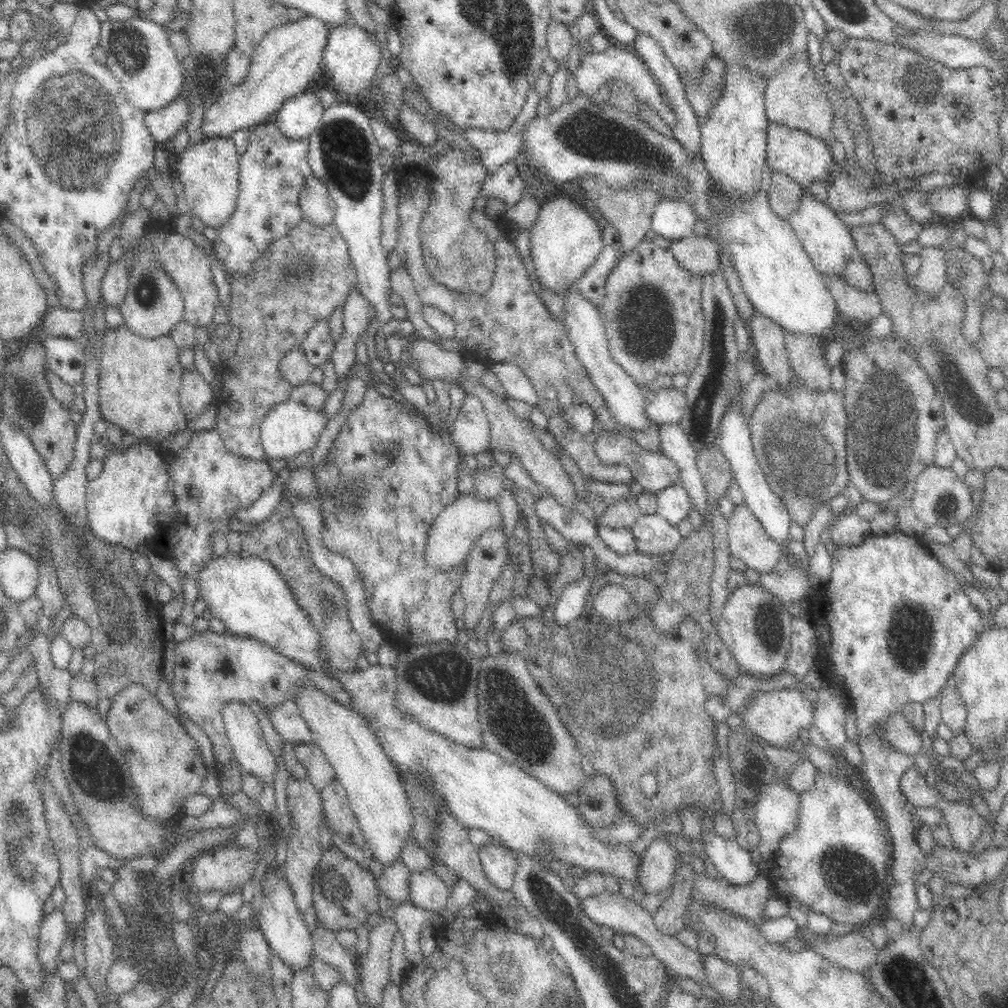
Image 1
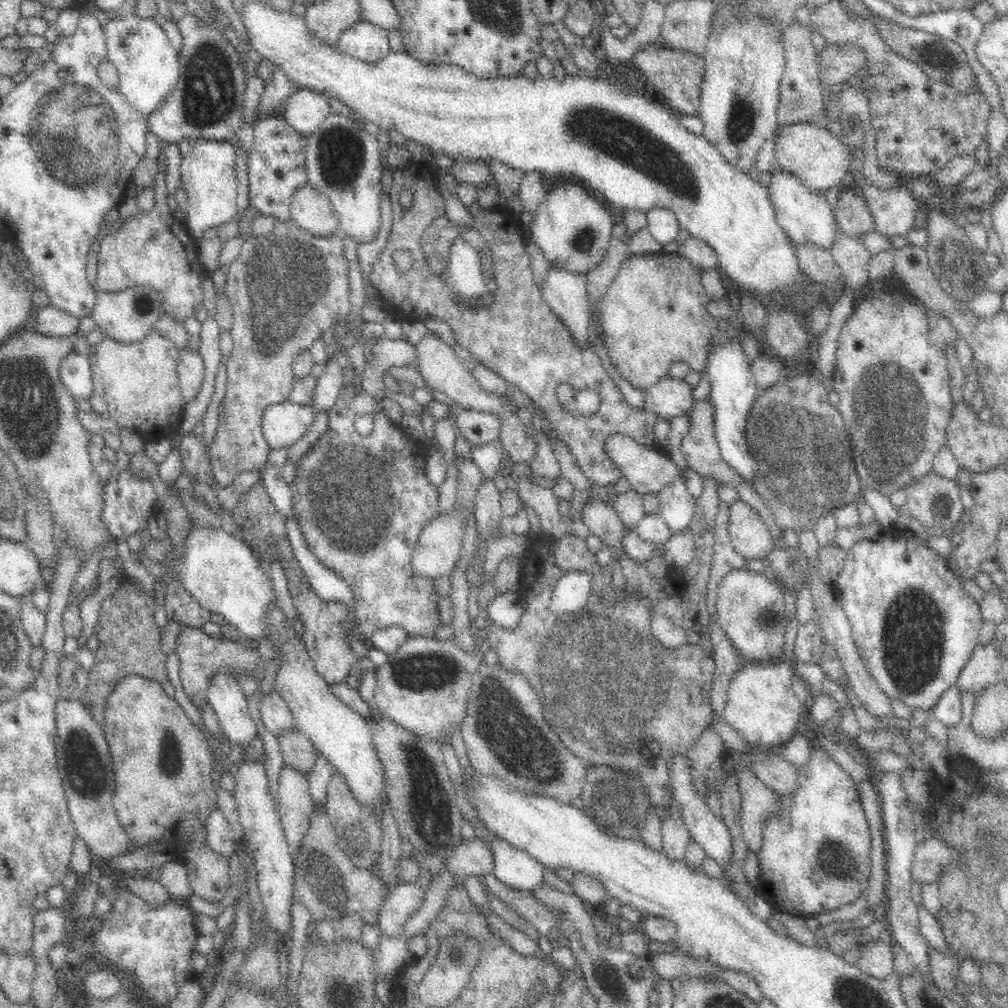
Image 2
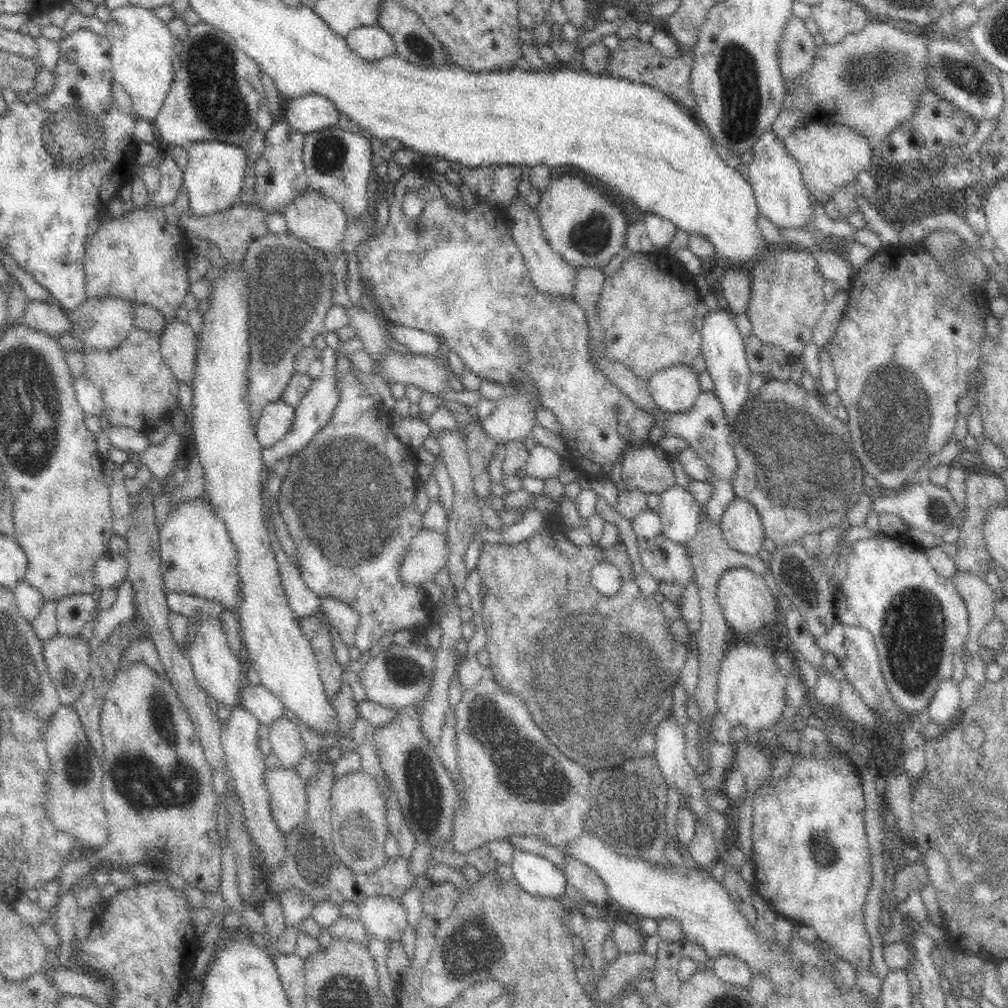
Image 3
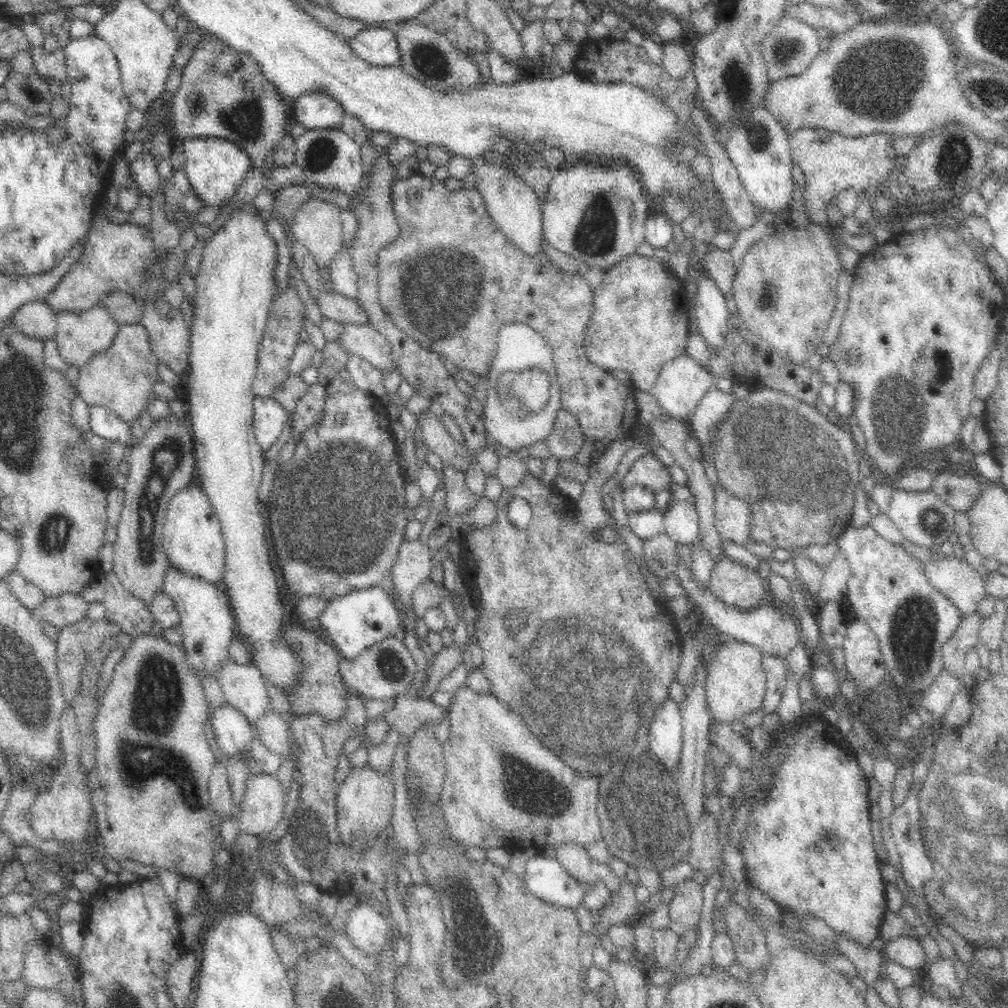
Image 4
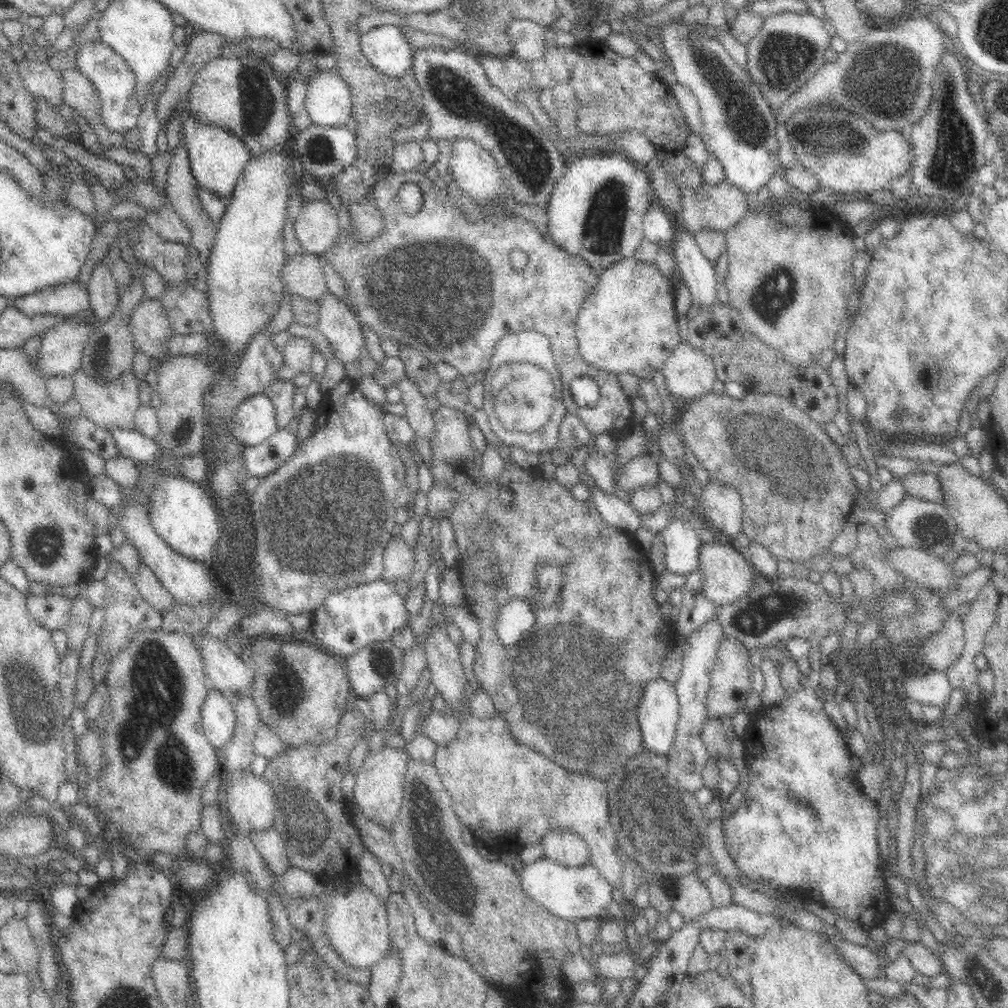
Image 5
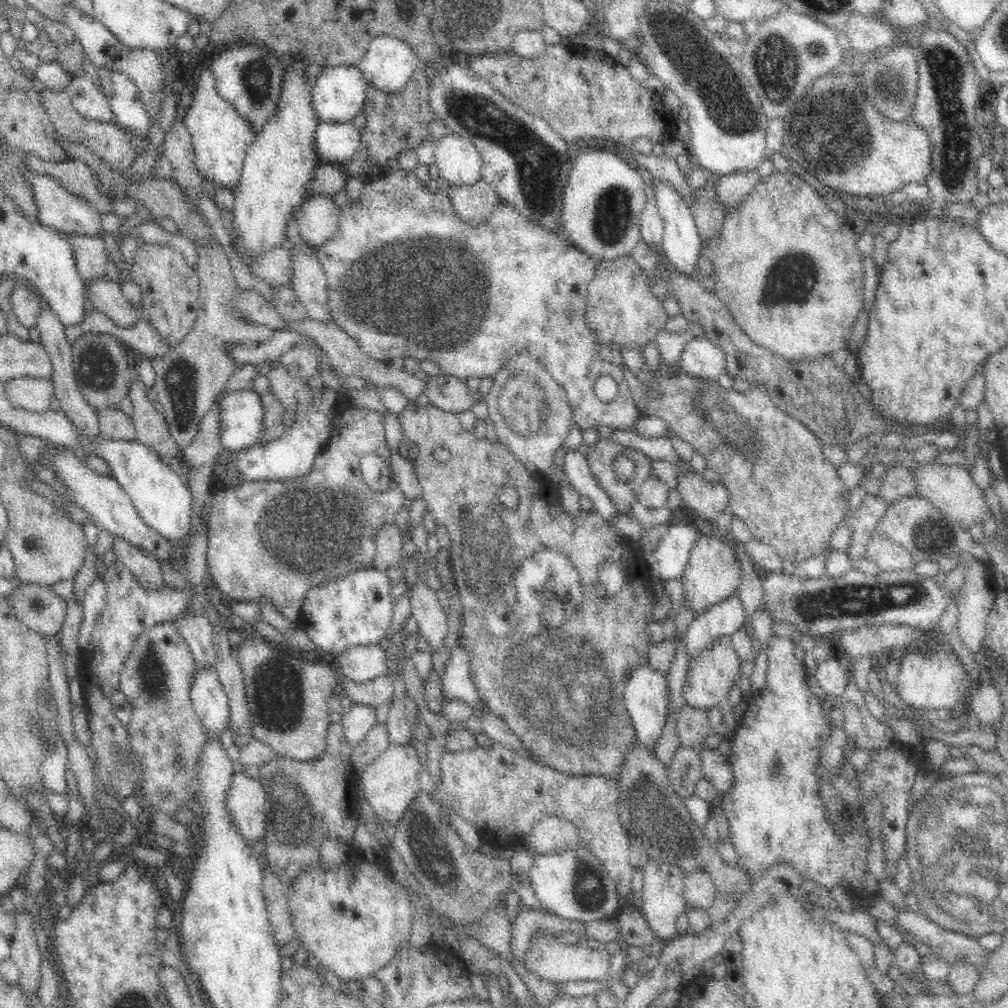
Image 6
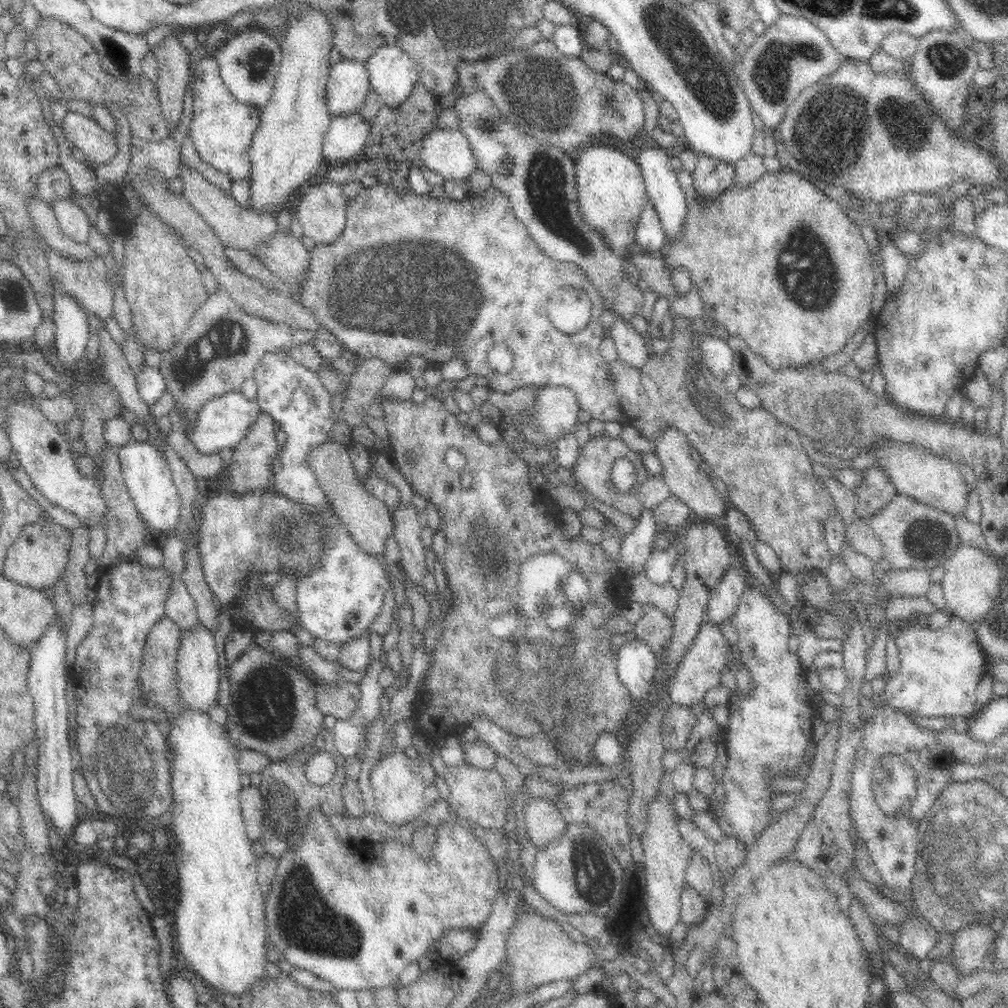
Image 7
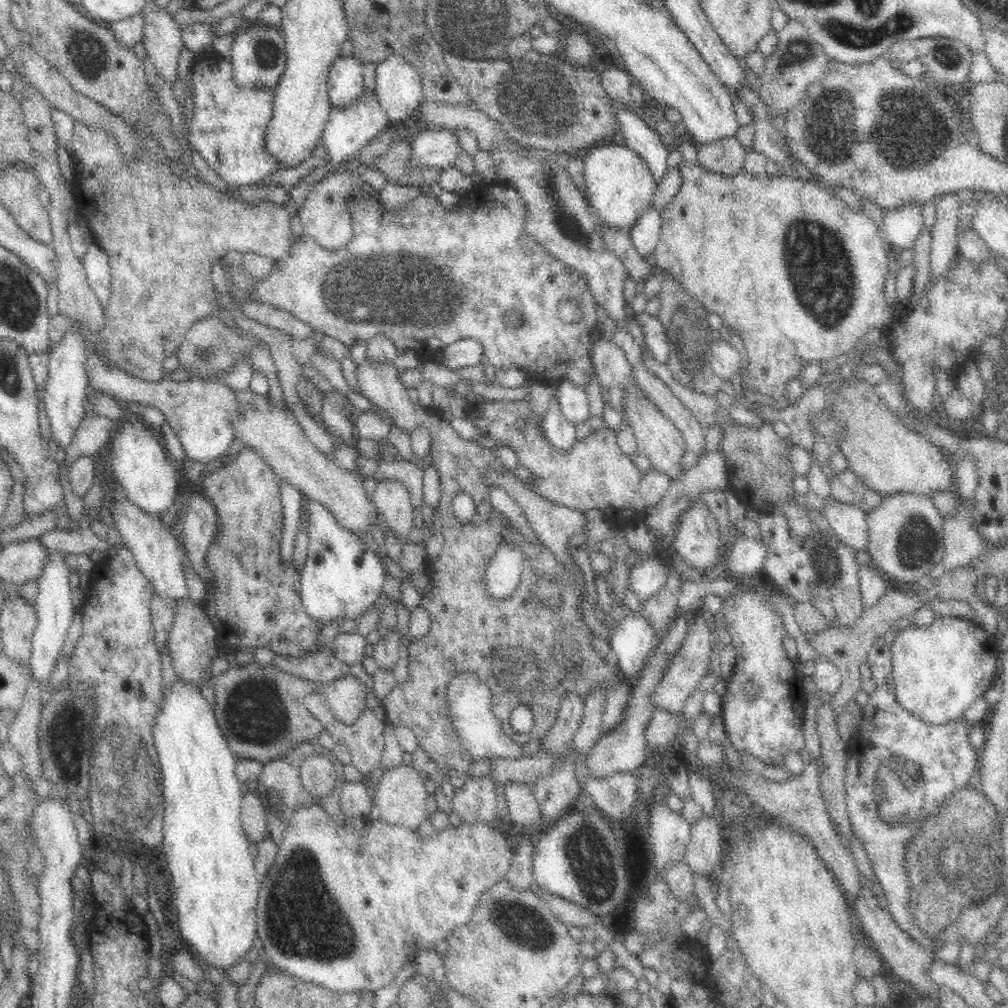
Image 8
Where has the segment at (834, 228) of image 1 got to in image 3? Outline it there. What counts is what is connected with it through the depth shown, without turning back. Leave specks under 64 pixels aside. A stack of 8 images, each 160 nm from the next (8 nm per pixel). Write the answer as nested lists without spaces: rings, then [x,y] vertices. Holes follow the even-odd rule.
[[[768,128],[758,136],[758,140],[748,148],[748,176],[746,180],[752,187],[756,207],[760,215],[765,216],[778,228],[806,228],[812,223],[813,200],[804,181],[797,160],[787,151],[784,141],[780,140],[773,128]]]

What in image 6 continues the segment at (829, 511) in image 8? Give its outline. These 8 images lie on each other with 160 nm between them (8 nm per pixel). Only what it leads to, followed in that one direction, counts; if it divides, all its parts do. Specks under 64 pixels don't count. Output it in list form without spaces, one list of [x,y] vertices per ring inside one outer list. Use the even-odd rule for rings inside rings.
[[[876,532],[866,543],[865,556],[874,561],[884,572],[886,570],[908,571],[918,568],[917,562],[908,556],[906,549]]]

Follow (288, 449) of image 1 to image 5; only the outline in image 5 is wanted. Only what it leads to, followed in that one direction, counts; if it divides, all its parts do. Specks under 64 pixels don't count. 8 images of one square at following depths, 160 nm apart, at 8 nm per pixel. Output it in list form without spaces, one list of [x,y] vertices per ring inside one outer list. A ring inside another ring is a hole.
[[[263,393],[246,398],[234,410],[230,422],[233,440],[246,447],[259,446],[277,432],[275,411]]]

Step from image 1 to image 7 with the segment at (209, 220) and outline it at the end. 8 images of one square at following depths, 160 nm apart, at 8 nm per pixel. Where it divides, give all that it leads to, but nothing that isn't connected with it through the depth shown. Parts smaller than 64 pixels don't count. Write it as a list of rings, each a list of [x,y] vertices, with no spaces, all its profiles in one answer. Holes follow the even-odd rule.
[[[202,58],[195,66],[192,92],[194,117],[189,134],[200,158],[205,164],[226,174],[232,182],[249,179],[252,172],[249,150],[259,127],[261,110],[232,96],[214,58]]]

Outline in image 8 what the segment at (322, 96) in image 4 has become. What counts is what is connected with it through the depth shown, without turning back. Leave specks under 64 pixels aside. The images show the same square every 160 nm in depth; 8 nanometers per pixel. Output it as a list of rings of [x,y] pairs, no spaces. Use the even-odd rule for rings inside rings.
[[[342,53],[332,62],[327,78],[328,100],[333,107],[348,106],[364,91],[362,62]]]

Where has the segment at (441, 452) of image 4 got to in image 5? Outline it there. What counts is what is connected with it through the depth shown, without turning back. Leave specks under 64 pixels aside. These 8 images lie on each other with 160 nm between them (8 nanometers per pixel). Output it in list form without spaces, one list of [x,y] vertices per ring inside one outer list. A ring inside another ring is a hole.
[[[404,376],[396,381],[391,381],[384,388],[398,388],[401,393],[401,404],[405,407],[405,418],[416,433],[416,437],[426,439],[434,432],[432,413],[425,404],[425,397],[420,391],[420,386],[412,379]]]

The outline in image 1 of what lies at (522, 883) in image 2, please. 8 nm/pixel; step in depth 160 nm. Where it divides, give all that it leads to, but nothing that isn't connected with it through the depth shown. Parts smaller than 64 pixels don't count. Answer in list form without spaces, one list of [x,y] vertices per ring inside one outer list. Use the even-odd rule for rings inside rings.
[[[494,842],[479,848],[479,860],[490,883],[500,890],[511,890],[518,874],[518,859],[512,850]]]

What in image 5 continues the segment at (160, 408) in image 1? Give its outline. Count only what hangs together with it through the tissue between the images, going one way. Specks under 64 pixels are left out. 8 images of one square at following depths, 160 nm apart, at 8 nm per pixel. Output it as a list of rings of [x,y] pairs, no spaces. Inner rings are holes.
[[[80,369],[72,378],[74,398],[80,403],[83,416],[88,418],[96,428],[106,430],[112,434],[116,430],[135,431],[135,415],[141,406],[138,390],[141,381],[136,380],[132,371],[124,374],[120,380],[110,382],[110,384],[99,384],[96,380],[90,380],[88,374]]]

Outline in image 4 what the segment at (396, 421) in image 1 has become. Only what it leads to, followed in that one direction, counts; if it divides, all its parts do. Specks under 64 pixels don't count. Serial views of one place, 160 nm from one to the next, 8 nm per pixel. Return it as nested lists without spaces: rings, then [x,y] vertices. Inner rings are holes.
[[[346,369],[340,370],[334,378],[332,378],[332,381],[330,381],[326,385],[326,399],[324,404],[323,413],[321,414],[321,418],[317,419],[317,422],[311,427],[308,428],[308,431],[303,436],[302,442],[298,444],[298,448],[296,448],[292,460],[288,460],[286,462],[279,462],[274,465],[275,471],[274,471],[274,482],[272,484],[270,495],[259,495],[258,494],[258,500],[260,500],[260,514],[262,514],[262,518],[264,518],[264,522],[267,524],[267,530],[270,530],[270,534],[268,534],[268,543],[270,544],[271,548],[271,554],[276,555],[276,558],[278,558],[278,564],[280,566],[280,595],[282,595],[282,600],[284,600],[285,603],[292,603],[293,605],[296,604],[300,599],[308,598],[308,597],[322,597],[324,601],[328,602],[332,599],[338,598],[338,596],[344,596],[344,594],[348,594],[348,592],[356,589],[366,589],[370,588],[372,586],[381,586],[392,598],[397,598],[396,591],[394,591],[394,585],[392,585],[392,579],[390,576],[390,568],[394,562],[396,562],[396,556],[398,556],[397,548],[400,548],[400,544],[404,542],[404,528],[406,528],[407,520],[405,513],[407,512],[407,506],[405,501],[405,478],[402,474],[402,471],[400,471],[400,467],[398,467],[398,459],[396,459],[396,448],[397,445],[393,441],[393,439],[390,437],[390,420],[387,413],[387,406],[384,405],[377,396],[374,395],[366,395],[364,392],[361,392],[352,382],[350,379],[349,373]]]

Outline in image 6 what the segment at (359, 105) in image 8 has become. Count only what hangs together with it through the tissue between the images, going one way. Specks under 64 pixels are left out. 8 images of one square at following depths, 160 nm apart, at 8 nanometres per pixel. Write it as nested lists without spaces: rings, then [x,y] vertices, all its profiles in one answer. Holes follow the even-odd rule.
[[[324,122],[317,128],[316,148],[318,160],[324,164],[345,165],[358,152],[361,131],[350,122]]]

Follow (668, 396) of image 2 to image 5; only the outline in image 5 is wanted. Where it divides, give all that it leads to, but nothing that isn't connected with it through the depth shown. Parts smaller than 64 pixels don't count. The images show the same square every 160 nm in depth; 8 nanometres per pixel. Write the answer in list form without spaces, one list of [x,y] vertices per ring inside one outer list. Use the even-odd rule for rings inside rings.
[[[687,341],[678,343],[662,370],[675,407],[711,392],[717,380],[714,361]]]

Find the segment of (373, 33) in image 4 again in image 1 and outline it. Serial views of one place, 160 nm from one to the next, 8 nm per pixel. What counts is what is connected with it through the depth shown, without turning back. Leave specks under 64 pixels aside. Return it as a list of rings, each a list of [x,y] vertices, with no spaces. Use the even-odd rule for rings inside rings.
[[[353,22],[338,26],[330,32],[328,44],[324,49],[322,68],[324,84],[345,99],[351,94],[362,93],[375,78],[374,74],[381,60],[382,45],[376,39],[376,34],[371,35]]]

